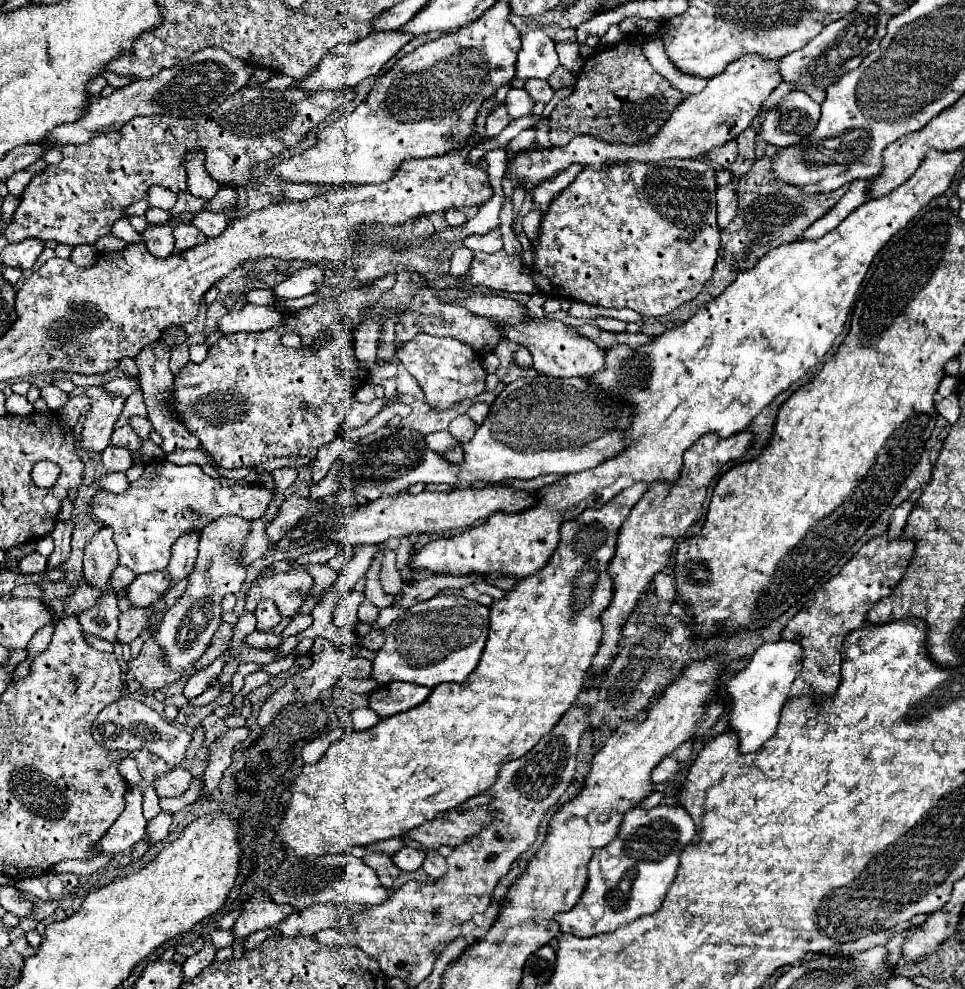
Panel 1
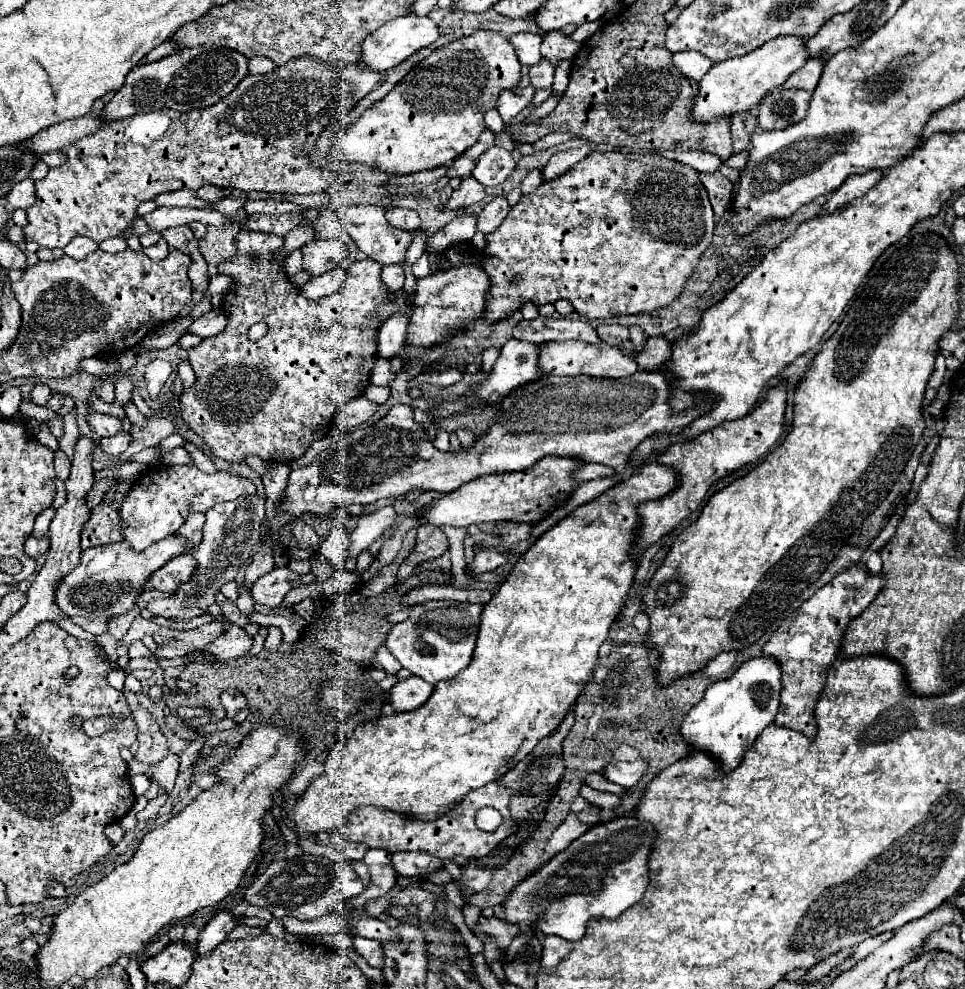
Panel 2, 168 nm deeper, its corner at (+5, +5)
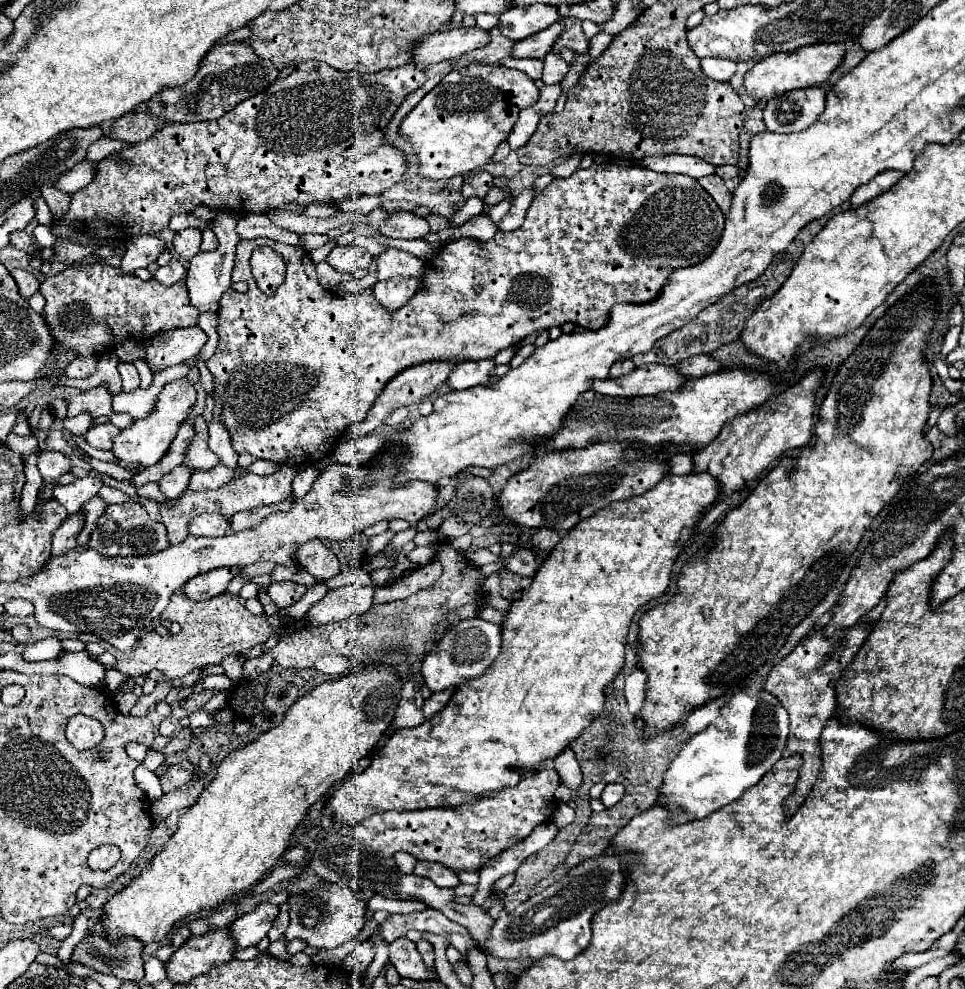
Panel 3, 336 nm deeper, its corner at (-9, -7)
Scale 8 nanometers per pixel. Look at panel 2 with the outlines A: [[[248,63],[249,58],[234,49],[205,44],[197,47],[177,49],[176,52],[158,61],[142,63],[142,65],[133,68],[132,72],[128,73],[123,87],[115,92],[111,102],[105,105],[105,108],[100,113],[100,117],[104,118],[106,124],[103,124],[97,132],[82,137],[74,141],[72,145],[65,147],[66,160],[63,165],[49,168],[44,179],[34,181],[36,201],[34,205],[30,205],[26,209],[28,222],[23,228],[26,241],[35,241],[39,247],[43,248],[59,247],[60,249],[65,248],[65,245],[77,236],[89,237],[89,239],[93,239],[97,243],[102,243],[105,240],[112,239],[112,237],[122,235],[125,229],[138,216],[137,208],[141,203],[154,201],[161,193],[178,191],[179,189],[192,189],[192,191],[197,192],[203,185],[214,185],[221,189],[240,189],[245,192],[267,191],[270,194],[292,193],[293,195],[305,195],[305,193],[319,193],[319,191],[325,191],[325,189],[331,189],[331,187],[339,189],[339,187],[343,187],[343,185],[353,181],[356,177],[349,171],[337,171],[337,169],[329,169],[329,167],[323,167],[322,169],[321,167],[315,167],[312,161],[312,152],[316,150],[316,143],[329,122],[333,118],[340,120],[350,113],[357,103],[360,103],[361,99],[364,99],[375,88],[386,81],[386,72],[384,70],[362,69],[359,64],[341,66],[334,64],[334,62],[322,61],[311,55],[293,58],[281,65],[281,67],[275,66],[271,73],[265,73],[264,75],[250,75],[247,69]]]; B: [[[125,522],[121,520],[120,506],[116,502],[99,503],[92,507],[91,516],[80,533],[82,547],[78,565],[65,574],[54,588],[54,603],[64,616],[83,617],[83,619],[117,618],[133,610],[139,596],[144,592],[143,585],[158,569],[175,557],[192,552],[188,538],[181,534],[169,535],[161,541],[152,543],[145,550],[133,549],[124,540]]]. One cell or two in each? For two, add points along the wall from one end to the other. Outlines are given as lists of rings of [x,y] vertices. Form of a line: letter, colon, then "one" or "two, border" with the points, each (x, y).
A: two, border (248, 74), (229, 92), (205, 108), (181, 112), (164, 107), (125, 116), (106, 123)
B: two, border (123, 540), (99, 543), (82, 549)

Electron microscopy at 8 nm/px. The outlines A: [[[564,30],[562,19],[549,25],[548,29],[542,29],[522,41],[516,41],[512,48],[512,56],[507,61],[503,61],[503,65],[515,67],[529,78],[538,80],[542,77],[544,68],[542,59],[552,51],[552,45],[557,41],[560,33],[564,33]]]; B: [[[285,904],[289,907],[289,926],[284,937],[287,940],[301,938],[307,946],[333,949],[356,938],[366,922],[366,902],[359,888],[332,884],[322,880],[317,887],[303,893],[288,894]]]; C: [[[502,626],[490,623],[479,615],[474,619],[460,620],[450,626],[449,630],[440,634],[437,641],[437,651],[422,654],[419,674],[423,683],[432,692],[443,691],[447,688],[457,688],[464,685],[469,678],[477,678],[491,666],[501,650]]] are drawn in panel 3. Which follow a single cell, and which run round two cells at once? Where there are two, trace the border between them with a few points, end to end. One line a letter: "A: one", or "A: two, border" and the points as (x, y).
A: two, border (511, 56), (526, 57), (541, 59)
B: one
C: one

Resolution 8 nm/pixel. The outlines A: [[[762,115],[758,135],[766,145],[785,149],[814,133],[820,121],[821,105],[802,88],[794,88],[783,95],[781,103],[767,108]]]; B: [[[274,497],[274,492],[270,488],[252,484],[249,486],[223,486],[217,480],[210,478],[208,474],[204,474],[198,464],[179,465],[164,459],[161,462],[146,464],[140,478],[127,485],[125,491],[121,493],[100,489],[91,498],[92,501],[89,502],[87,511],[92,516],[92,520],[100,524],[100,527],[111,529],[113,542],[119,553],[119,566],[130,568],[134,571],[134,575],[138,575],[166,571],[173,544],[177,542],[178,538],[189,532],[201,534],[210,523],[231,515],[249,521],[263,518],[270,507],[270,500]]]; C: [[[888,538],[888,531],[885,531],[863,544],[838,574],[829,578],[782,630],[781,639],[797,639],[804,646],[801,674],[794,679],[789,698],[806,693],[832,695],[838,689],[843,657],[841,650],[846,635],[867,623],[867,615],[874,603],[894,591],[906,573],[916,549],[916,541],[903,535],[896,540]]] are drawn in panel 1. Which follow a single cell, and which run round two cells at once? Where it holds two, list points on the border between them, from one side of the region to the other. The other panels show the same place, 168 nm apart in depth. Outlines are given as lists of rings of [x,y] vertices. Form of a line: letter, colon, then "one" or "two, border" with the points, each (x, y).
A: one
B: one
C: one

